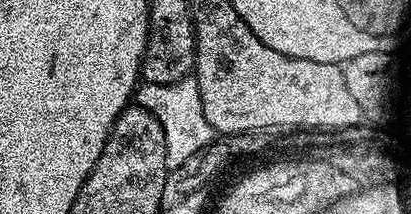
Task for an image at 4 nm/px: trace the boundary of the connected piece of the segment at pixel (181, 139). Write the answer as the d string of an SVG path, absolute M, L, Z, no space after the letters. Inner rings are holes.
M194 77L165 84L140 82L133 99L138 106L144 107L150 115L157 117L161 133L165 133L165 161L168 168L181 165L186 158L199 149L204 149L217 138L217 133L211 128L209 121L205 121Z

